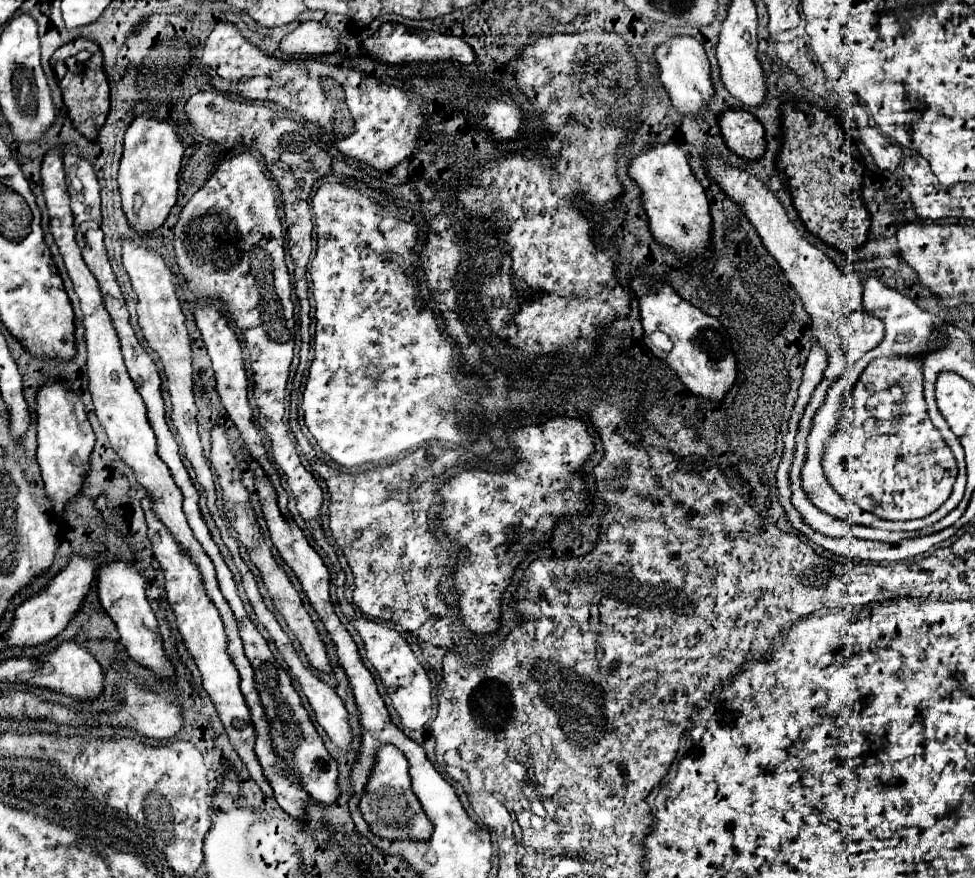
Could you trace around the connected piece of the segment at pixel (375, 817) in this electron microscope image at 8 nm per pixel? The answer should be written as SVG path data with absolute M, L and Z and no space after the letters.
M392 744L380 746L374 754L374 766L370 770L368 782L364 786L364 792L360 796L360 814L370 826L370 832L374 836L386 838L390 842L394 840L414 840L414 842L426 842L433 832L432 822L426 816L418 798L414 796L410 788L410 764L404 758L404 754L394 748Z

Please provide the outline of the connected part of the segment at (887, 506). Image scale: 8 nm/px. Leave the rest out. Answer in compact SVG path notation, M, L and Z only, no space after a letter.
M890 354L872 360L862 376L854 382L836 430L828 438L822 454L822 468L830 486L846 500L882 520L914 520L932 514L950 496L956 480L954 454L934 430L922 398L922 370L910 356Z

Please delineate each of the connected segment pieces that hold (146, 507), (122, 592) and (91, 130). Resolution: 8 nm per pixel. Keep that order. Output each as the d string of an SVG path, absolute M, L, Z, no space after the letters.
M146 498L142 502L142 510L146 514L148 538L152 542L154 556L164 568L168 602L170 602L174 614L176 614L178 630L180 630L180 634L184 638L184 644L186 644L188 652L192 654L192 658L198 664L198 670L200 670L200 676L202 676L202 686L210 694L210 698L212 698L212 702L214 702L214 706L216 706L216 710L220 714L220 720L222 720L222 724L224 724L224 728L226 728L236 752L238 752L238 756L242 758L242 762L246 764L250 776L256 780L256 784L262 788L262 792L272 796L270 784L266 782L266 778L262 774L262 768L258 766L258 760L256 760L256 754L254 754L254 728L252 728L252 722L250 722L248 706L246 706L246 702L242 698L242 692L240 692L238 670L236 670L234 662L228 656L228 642L226 642L226 632L224 632L224 624L222 624L220 612L210 602L210 598L206 594L206 588L204 588L204 582L202 582L198 566L194 564L194 560L188 554L184 554L180 550L180 544L174 540L170 530L156 518L156 514L152 510L152 504L154 504L154 500Z
M108 560L108 562L100 564L100 568L96 572L96 588L98 588L100 604L104 606L106 614L114 620L118 634L120 634L120 642L124 644L128 656L134 658L136 662L140 662L142 666L154 670L162 678L172 676L174 668L164 654L162 638L158 634L156 616L154 616L150 602L146 598L148 582L138 572L138 568L132 562L126 562L126 560Z
M78 38L66 46L68 46L68 50L88 50L92 54L92 58L84 64L82 74L74 74L74 72L66 70L64 78L60 78L60 88L62 88L62 96L64 96L64 106L68 108L70 120L74 122L76 130L82 136L86 136L88 140L96 140L98 130L102 128L102 124L108 116L108 98L110 98L108 78L106 78L104 68L102 68L102 50L96 42L86 40L86 38Z

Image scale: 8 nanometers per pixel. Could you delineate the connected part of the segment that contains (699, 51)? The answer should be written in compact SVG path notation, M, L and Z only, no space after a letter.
M674 34L666 38L662 44L658 44L654 54L660 68L660 82L666 88L672 106L684 114L700 114L714 92L710 82L710 62L706 58L702 42L688 34Z

